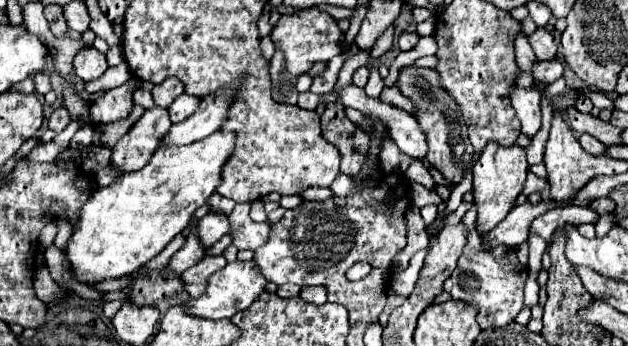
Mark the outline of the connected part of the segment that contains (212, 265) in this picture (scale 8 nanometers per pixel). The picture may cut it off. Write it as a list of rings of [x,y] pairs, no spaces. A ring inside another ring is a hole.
[[[223,255],[201,259],[197,265],[193,265],[191,269],[187,269],[187,271],[181,273],[183,291],[185,291],[189,297],[199,297],[199,295],[203,295],[203,287],[207,285],[209,275],[213,275],[213,273],[219,271],[219,269],[223,269],[225,265],[227,265],[227,261],[225,261]]]

